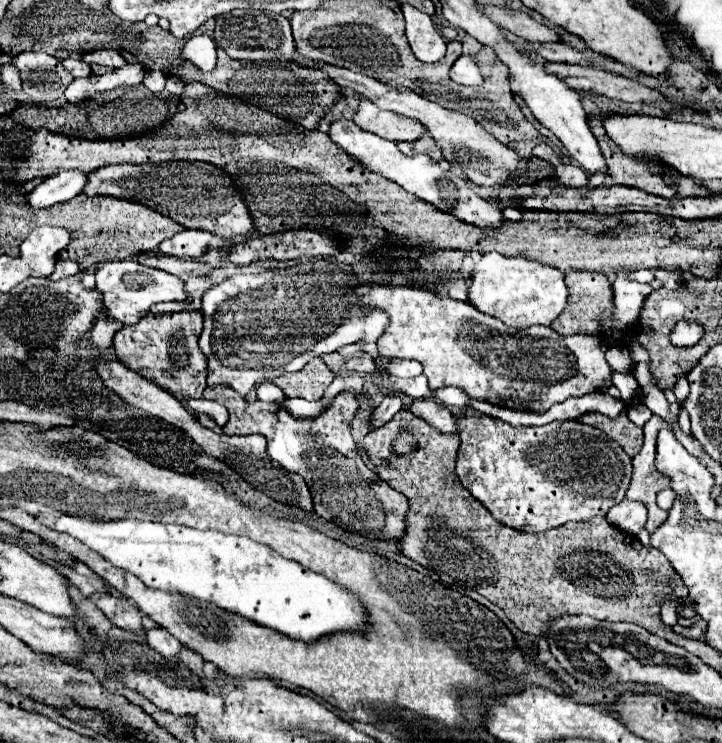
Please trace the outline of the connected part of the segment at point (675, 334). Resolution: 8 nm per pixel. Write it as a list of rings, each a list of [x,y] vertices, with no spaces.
[[[682,320],[674,326],[674,330],[670,332],[670,342],[674,346],[680,346],[680,348],[688,348],[688,346],[694,346],[700,342],[700,338],[704,336],[704,326],[700,326],[698,322],[688,322],[688,320]]]

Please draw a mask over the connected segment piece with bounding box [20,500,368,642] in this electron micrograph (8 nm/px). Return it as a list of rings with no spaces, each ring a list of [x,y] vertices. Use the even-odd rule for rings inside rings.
[[[20,500],[20,508],[40,518],[40,522],[48,528],[78,538],[114,566],[136,574],[150,588],[180,592],[204,602],[214,602],[224,610],[278,630],[294,640],[312,642],[330,632],[362,630],[368,624],[364,606],[354,592],[340,588],[322,574],[304,570],[298,562],[282,558],[272,548],[250,538],[134,518],[98,522],[90,518],[66,516],[32,500]]]

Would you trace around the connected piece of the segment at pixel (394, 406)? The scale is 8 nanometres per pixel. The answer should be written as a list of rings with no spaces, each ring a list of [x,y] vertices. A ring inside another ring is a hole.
[[[386,396],[382,400],[382,404],[372,412],[372,416],[370,416],[370,428],[384,426],[400,408],[402,408],[402,398],[400,396]]]

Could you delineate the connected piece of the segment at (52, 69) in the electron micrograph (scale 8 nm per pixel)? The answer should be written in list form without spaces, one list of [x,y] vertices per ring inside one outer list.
[[[20,52],[10,62],[20,72],[22,88],[32,102],[62,98],[66,86],[74,80],[62,62],[46,52]]]

